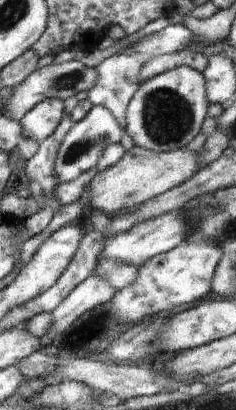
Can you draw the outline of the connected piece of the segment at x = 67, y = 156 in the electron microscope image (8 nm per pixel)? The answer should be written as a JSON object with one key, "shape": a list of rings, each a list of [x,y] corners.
{"shape":[[[93,105],[87,116],[78,120],[61,141],[54,164],[54,175],[58,182],[71,182],[79,178],[84,172],[95,167],[103,154],[103,150],[109,144],[120,142],[123,133],[120,124],[107,108],[101,105]]]}

